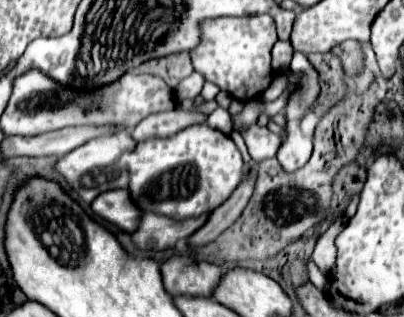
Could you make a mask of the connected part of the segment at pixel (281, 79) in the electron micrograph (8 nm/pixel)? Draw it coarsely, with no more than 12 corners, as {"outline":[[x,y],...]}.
{"outline":[[278,74],[263,93],[265,101],[276,100],[287,85],[286,76]]}

